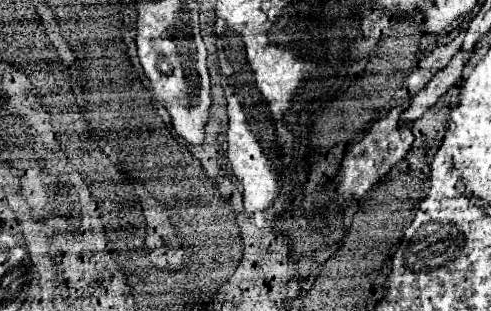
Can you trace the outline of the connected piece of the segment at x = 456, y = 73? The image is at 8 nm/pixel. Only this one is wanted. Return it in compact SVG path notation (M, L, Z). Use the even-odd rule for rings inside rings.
M458 51L452 57L452 61L442 71L438 71L418 95L412 97L412 105L402 115L402 121L416 121L418 117L422 117L422 113L428 107L432 107L450 89L450 85L454 85L460 79L462 69L466 67L466 63L470 61L472 55L474 55L474 51Z

